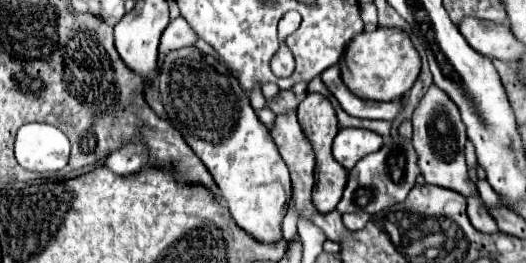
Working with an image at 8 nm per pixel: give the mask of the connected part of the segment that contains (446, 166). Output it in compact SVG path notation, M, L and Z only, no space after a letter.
M431 85L427 95L421 99L419 107L415 109L411 123L413 123L411 143L419 157L417 163L425 181L431 185L453 189L463 197L477 195L477 187L469 181L469 175L467 175L465 153L463 153L467 137L465 137L465 125L459 117L457 105L437 85Z

